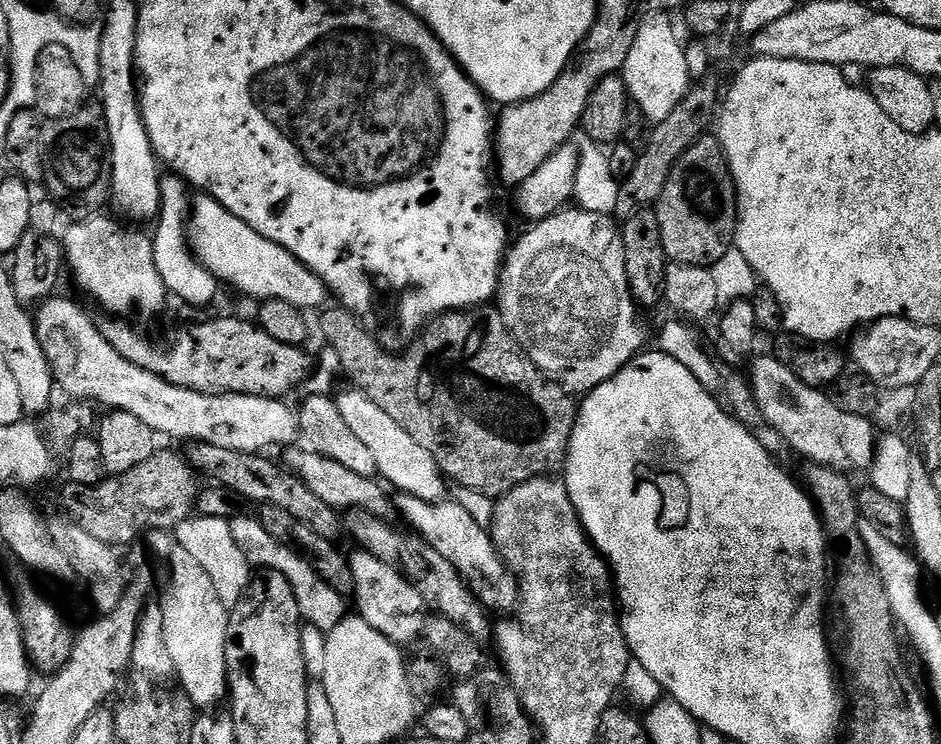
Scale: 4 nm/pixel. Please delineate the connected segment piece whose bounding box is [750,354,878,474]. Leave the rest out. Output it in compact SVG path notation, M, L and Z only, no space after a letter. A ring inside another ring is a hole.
M757 355L751 361L752 399L758 402L758 410L766 414L766 422L770 422L770 426L774 426L778 434L782 434L789 449L793 453L796 451L798 455L805 456L812 464L825 464L827 468L833 468L835 472L853 474L852 472L860 472L863 468L864 471L871 469L878 443L878 432L872 429L873 421L867 416L846 414L846 410L842 410L827 391L806 386L806 382L798 382L798 378L794 378L794 374L790 374L790 370L786 370L786 366L782 366L782 362L778 362L775 355L767 355Z

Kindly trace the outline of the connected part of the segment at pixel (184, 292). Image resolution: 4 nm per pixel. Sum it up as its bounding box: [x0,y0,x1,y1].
[152,174,220,306]

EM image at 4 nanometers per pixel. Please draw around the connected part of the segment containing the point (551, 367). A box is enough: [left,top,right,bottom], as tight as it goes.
[498,206,648,394]

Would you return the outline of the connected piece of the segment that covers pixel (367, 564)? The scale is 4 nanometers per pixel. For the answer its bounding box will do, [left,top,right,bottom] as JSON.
[350,550,426,646]

